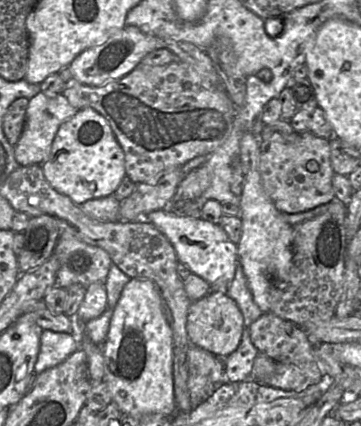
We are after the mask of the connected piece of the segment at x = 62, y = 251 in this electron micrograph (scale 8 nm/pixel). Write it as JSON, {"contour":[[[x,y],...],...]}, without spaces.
{"contour":[[[61,232],[54,254],[60,262],[56,285],[62,288],[74,283],[86,288],[95,282],[105,282],[112,264],[104,249],[85,243],[69,232]]]}

